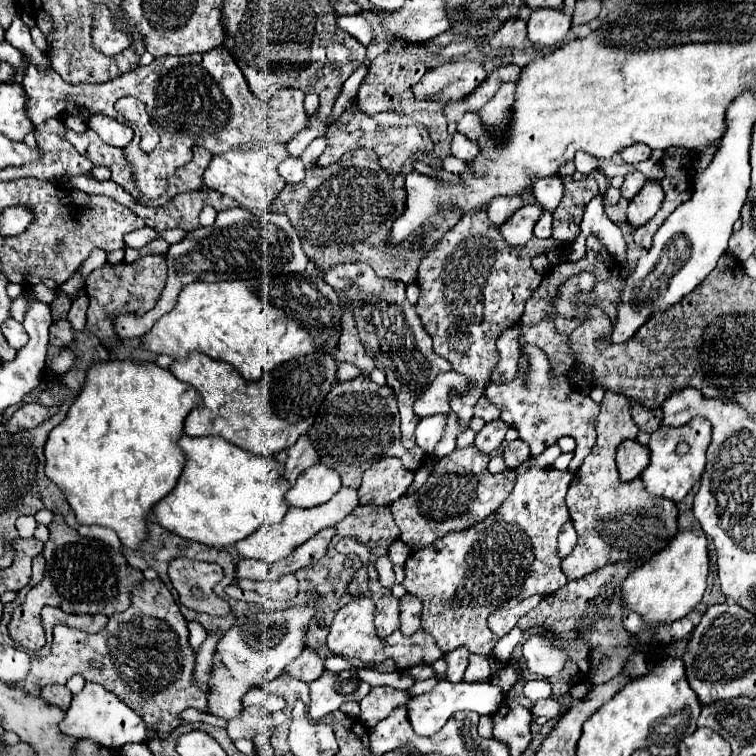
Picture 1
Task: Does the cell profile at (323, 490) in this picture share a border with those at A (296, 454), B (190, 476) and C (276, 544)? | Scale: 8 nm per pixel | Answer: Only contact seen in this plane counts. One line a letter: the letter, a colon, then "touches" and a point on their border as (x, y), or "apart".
A: touches (304, 470)
B: touches (286, 495)
C: touches (316, 505)

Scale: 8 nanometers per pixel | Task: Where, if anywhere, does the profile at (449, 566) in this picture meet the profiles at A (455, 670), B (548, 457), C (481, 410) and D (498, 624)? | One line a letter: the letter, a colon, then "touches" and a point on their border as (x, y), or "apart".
A: touches (457, 648)
B: touches (537, 466)
C: apart
D: touches (507, 607)

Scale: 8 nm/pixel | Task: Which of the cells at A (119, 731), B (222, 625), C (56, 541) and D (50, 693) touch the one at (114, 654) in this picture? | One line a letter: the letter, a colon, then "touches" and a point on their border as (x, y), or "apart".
A: touches (124, 704)
B: touches (183, 616)
C: touches (130, 601)
D: touches (50, 684)

